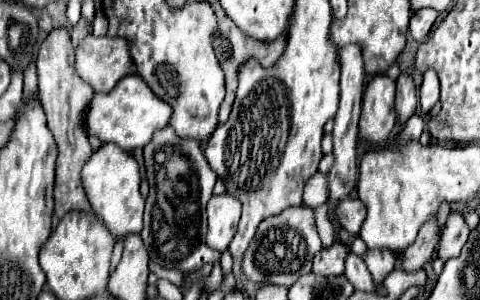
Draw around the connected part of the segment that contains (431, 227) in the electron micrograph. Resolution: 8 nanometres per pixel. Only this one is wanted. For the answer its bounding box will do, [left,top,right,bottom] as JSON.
[399,218,437,272]

